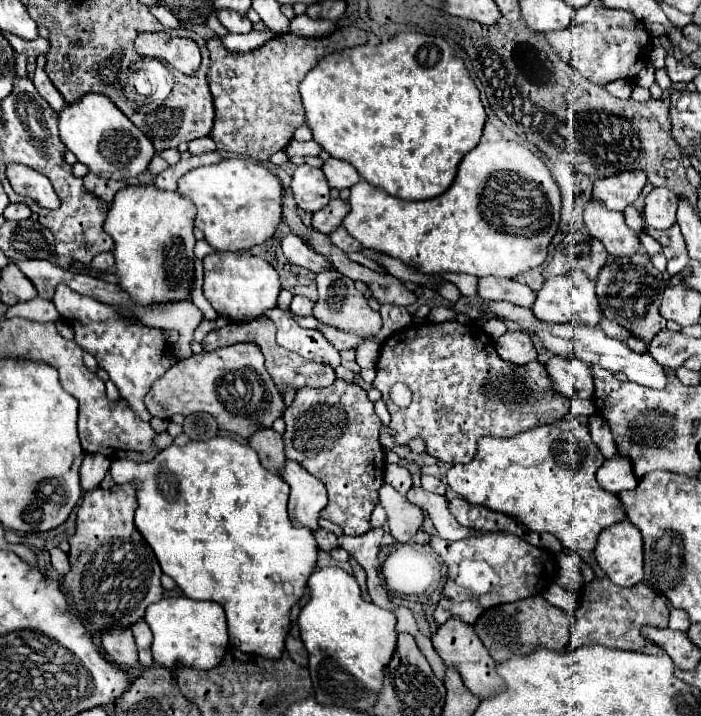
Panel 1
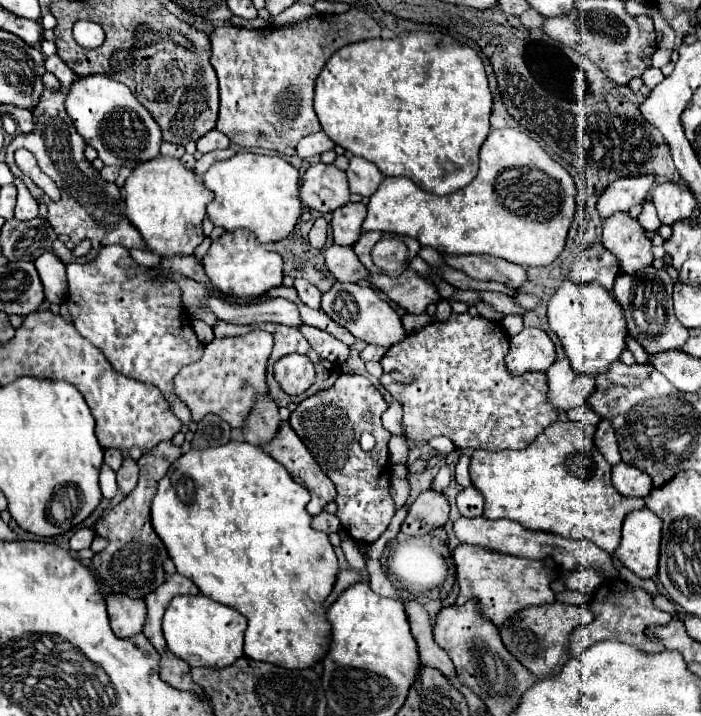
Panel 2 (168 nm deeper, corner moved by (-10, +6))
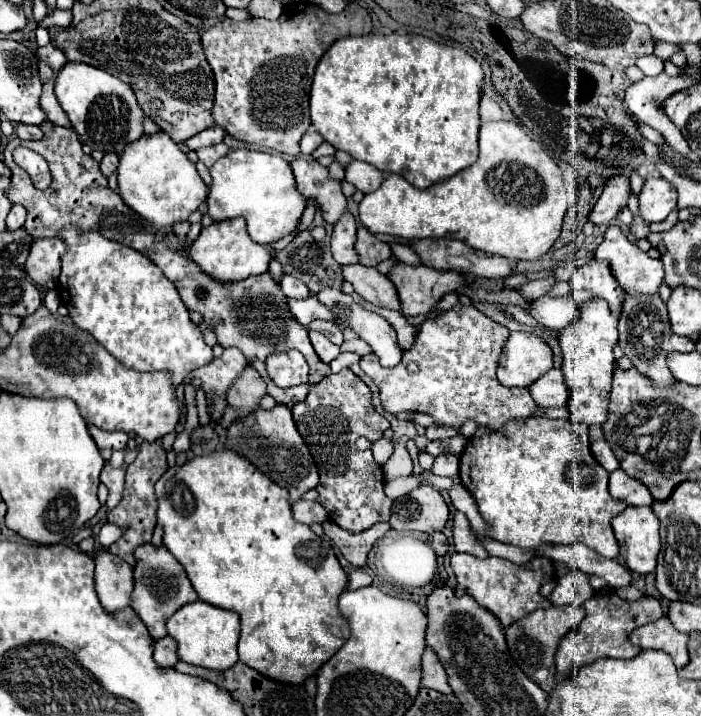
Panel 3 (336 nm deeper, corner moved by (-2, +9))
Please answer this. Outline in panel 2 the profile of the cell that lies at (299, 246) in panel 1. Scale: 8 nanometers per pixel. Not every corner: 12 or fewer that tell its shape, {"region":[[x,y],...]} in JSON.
{"region":[[329,246],[325,264],[339,282],[369,280],[353,248]]}

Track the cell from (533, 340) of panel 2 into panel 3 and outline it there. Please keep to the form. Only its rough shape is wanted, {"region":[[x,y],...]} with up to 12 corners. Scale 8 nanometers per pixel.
{"region":[[515,331],[503,345],[497,379],[529,387],[551,367],[551,347]]}

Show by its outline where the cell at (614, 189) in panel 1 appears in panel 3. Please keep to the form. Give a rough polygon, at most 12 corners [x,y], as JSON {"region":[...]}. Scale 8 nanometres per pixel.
{"region":[[629,177],[607,179],[589,213],[591,223],[611,225],[631,195]]}

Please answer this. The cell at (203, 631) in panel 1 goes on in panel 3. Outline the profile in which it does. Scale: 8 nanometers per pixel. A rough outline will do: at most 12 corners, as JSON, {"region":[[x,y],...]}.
{"region":[[201,599],[167,621],[181,661],[239,661],[239,615]]}

